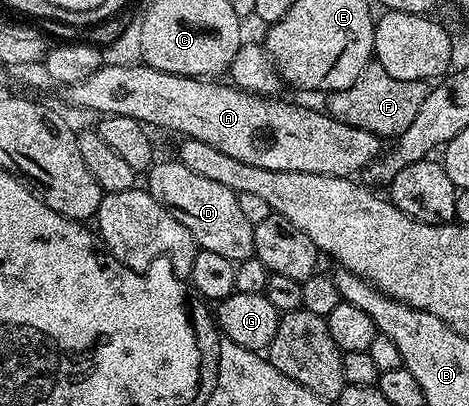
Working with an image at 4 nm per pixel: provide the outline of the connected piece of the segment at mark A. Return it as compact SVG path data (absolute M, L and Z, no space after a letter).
M104 63L86 79L67 86L66 93L69 103L80 109L93 109L96 115L126 115L145 127L153 125L156 129L169 129L172 133L181 133L181 138L210 143L210 147L218 147L222 155L230 155L230 159L238 159L242 163L250 163L250 167L262 167L266 171L313 173L352 179L363 174L364 168L381 156L381 138L370 131L362 131L360 127L350 127L326 111L320 110L319 113L304 105L287 105L284 101L275 101L275 96L249 93L247 89L237 89L231 83L219 85L218 82L216 79L174 75L143 63Z

